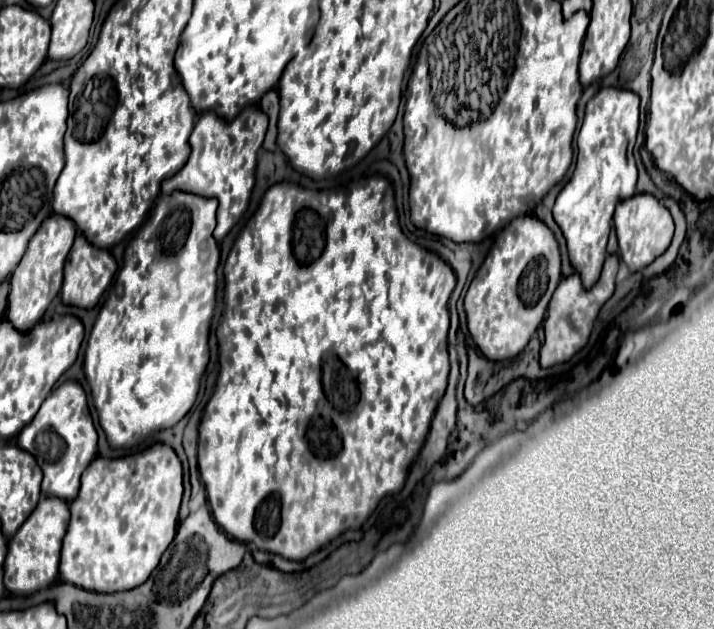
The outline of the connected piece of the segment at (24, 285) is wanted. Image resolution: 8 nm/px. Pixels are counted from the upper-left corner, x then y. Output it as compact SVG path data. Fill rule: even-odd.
M51 215L43 221L39 231L29 241L29 247L11 275L11 291L9 291L9 307L5 313L5 319L19 329L21 333L27 333L27 329L33 329L45 315L49 303L57 297L63 283L63 265L69 255L69 249L75 239L75 225L71 219L61 215Z

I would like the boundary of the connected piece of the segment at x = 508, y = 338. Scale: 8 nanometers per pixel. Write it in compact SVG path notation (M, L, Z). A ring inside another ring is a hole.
M523 215L511 221L497 235L489 255L485 257L465 295L469 333L483 357L489 361L505 361L517 357L527 347L531 335L545 317L549 301L561 278L561 254L551 229L533 215Z

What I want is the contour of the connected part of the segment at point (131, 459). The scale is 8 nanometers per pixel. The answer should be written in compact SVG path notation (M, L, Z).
M155 443L123 459L97 457L81 477L77 499L71 501L71 523L61 549L61 581L97 593L139 587L177 533L183 492L182 464L169 445Z

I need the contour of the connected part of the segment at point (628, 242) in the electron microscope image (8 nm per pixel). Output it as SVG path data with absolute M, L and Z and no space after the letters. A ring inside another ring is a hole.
M633 195L627 201L621 201L615 211L615 231L619 237L619 251L625 265L631 273L641 271L651 265L659 255L663 255L673 239L673 219L671 213L653 197L653 195Z

